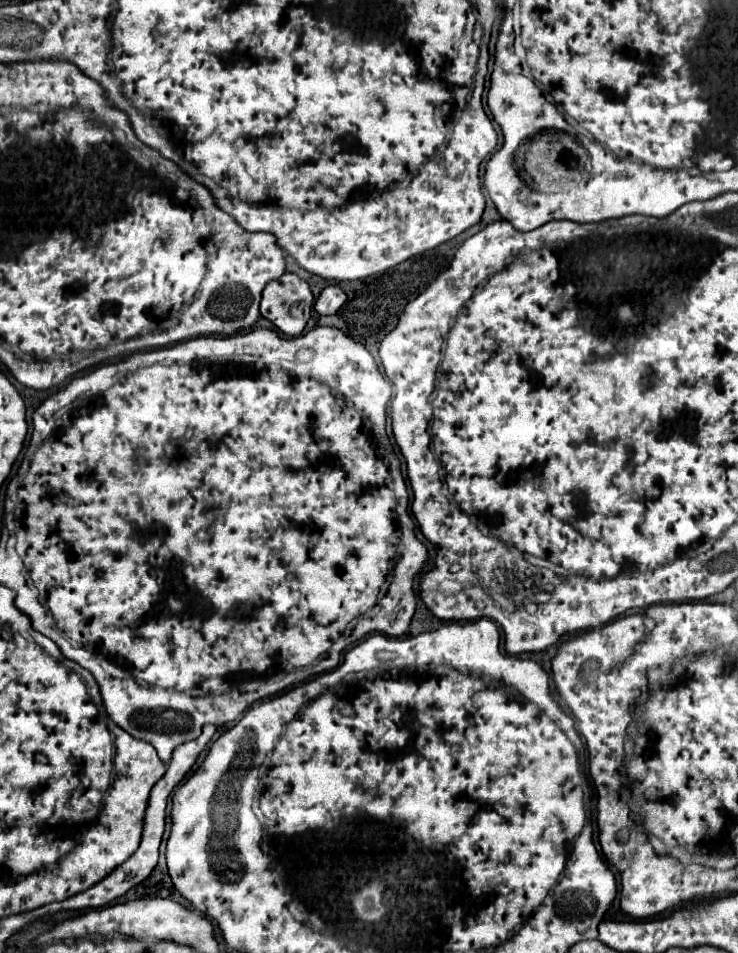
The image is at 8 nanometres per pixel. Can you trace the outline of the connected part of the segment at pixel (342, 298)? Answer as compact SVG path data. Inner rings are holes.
M328 286L320 292L318 300L314 302L314 310L322 316L332 316L344 302L346 302L346 294L336 286Z

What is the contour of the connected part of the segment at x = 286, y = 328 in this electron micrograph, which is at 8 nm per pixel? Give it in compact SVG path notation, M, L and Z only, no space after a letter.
M286 272L264 288L260 314L286 336L298 336L310 320L312 300L310 286L296 274Z

